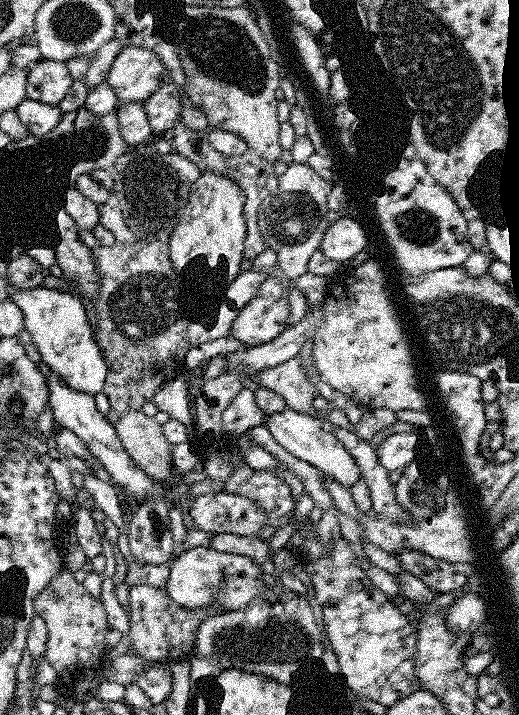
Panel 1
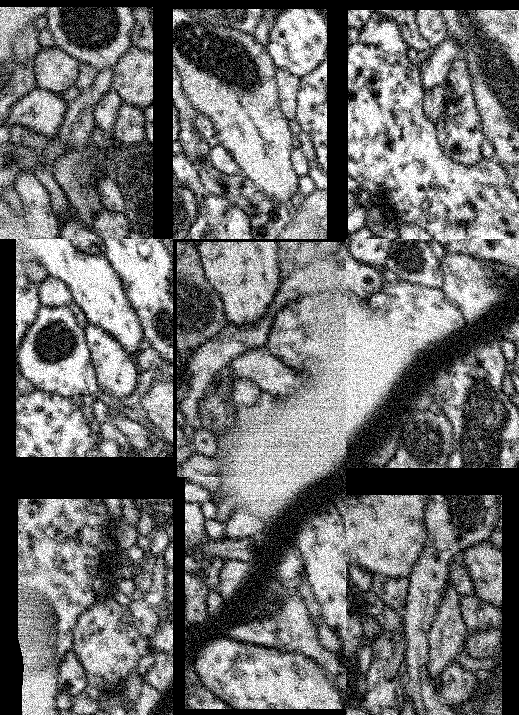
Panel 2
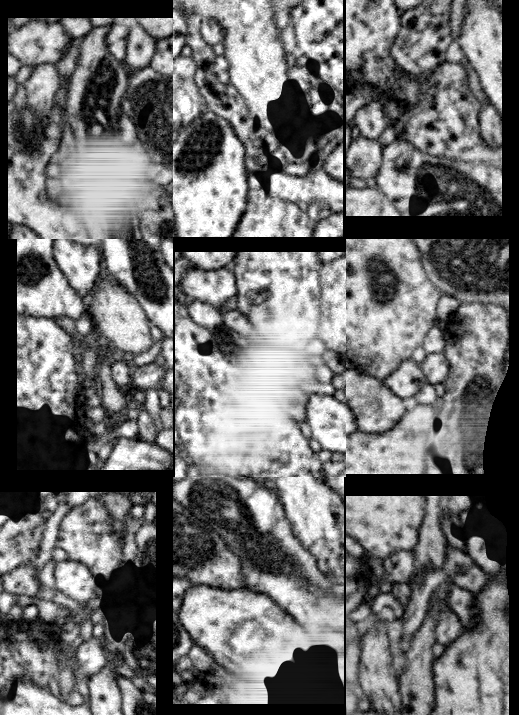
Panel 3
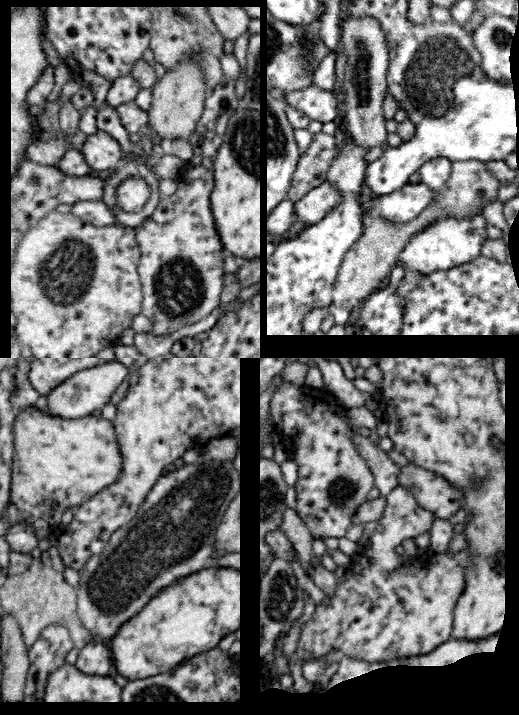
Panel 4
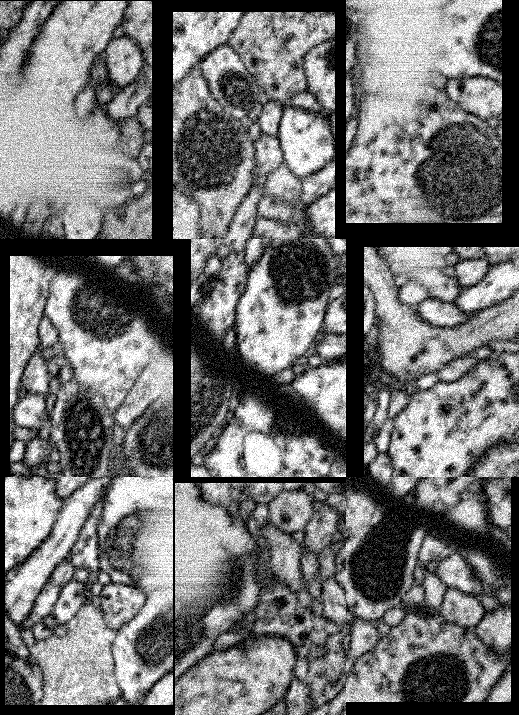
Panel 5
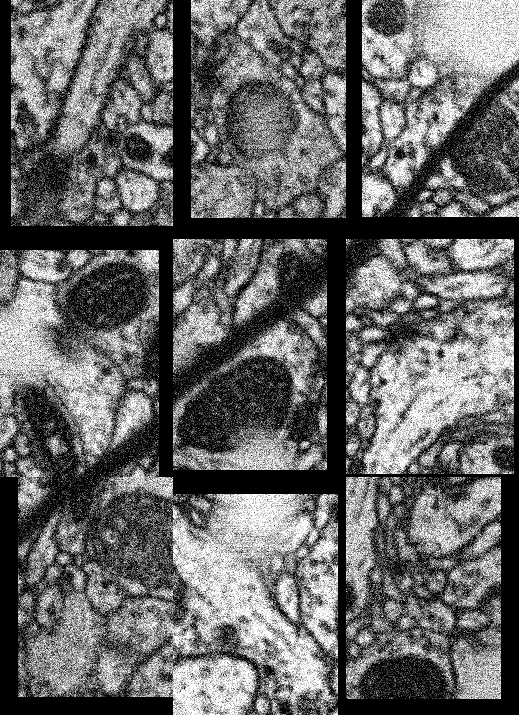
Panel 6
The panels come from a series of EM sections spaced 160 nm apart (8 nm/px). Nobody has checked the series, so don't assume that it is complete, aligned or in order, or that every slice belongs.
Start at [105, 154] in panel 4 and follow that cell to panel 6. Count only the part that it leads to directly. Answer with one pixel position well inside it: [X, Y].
[138, 192]

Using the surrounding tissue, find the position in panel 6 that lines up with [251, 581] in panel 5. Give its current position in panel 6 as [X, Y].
[218, 595]

